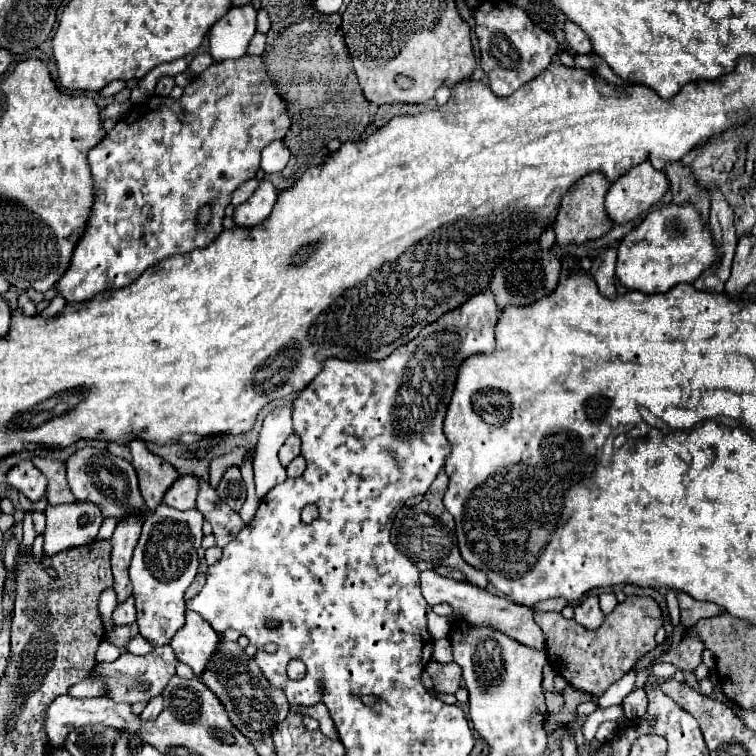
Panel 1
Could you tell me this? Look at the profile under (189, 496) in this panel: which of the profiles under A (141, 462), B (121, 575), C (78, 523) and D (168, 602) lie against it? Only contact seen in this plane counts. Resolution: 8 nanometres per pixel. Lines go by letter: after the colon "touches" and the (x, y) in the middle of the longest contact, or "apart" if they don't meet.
A: touches (169, 487)
B: apart
C: apart
D: touches (177, 509)

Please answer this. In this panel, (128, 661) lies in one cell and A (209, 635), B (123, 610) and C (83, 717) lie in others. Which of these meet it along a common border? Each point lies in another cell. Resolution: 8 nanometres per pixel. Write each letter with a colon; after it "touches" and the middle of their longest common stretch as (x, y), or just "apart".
A: touches (174, 651)
B: apart
C: touches (116, 701)

